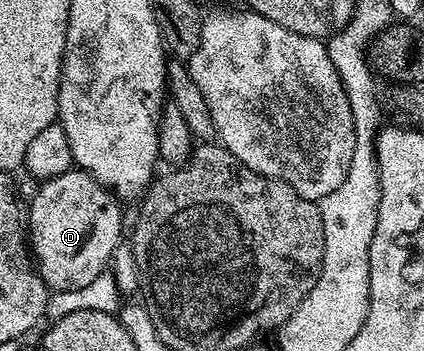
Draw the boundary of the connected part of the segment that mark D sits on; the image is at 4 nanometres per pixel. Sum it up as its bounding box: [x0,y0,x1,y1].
[28,170,122,292]

